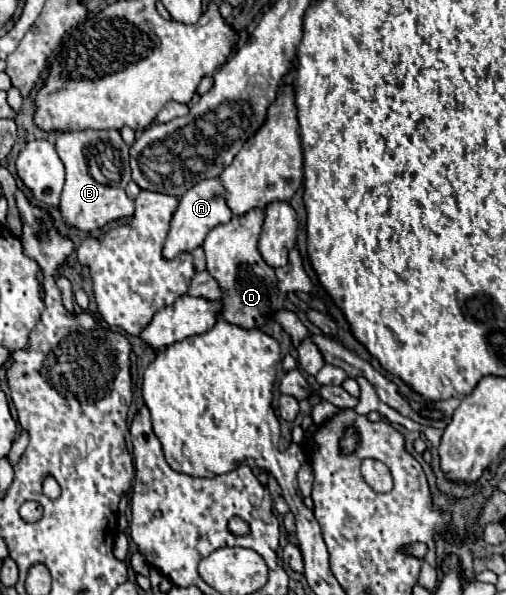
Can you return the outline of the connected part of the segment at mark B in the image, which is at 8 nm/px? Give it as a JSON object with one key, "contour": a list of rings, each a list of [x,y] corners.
{"contour":[[[80,130],[60,132],[56,150],[66,166],[66,182],[60,196],[60,210],[68,224],[82,232],[92,232],[108,226],[112,220],[130,218],[134,202],[126,196],[124,188],[132,180],[128,166],[128,144],[120,138],[118,130]]]}

